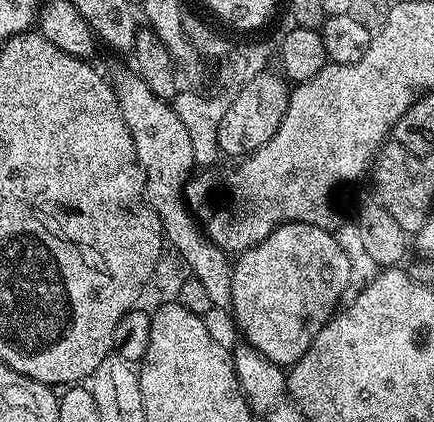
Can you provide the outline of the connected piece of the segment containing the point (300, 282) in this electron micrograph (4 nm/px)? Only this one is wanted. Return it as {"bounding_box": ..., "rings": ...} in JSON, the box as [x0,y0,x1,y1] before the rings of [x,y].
{"bounding_box":[230,223,351,369],"rings":[[[283,223],[276,231],[269,233],[269,237],[265,237],[265,241],[261,241],[257,245],[250,247],[248,251],[242,252],[238,256],[239,260],[234,260],[231,273],[233,277],[233,293],[231,294],[230,314],[235,314],[235,323],[239,326],[239,331],[244,335],[246,346],[257,349],[257,353],[261,353],[269,361],[273,361],[278,367],[290,369],[294,367],[304,353],[309,349],[309,345],[313,345],[313,337],[317,337],[317,333],[321,333],[323,326],[328,323],[331,316],[335,314],[340,306],[339,298],[343,294],[348,294],[347,286],[351,283],[351,259],[347,256],[347,251],[341,244],[335,240],[336,236],[332,232],[321,229],[317,225],[309,225],[308,223]]]}

